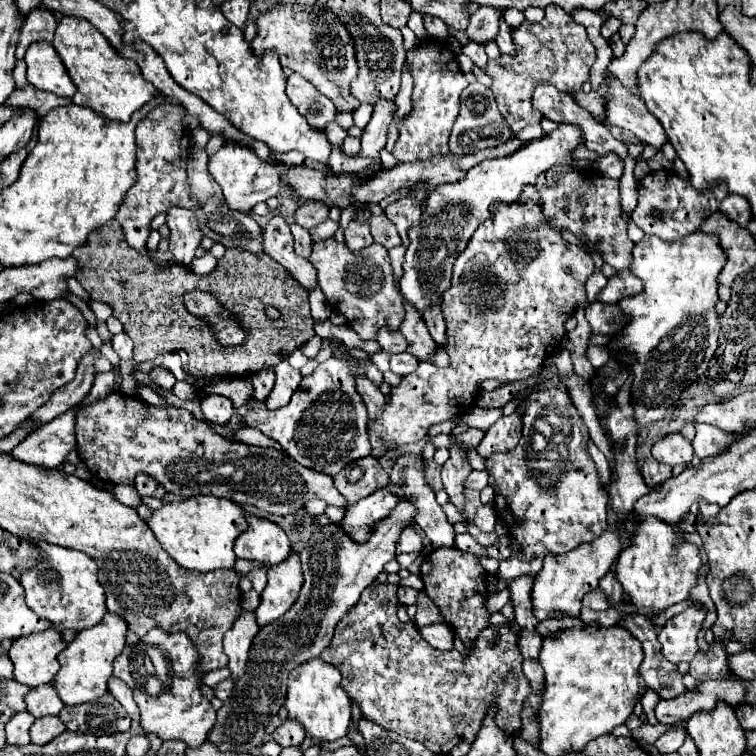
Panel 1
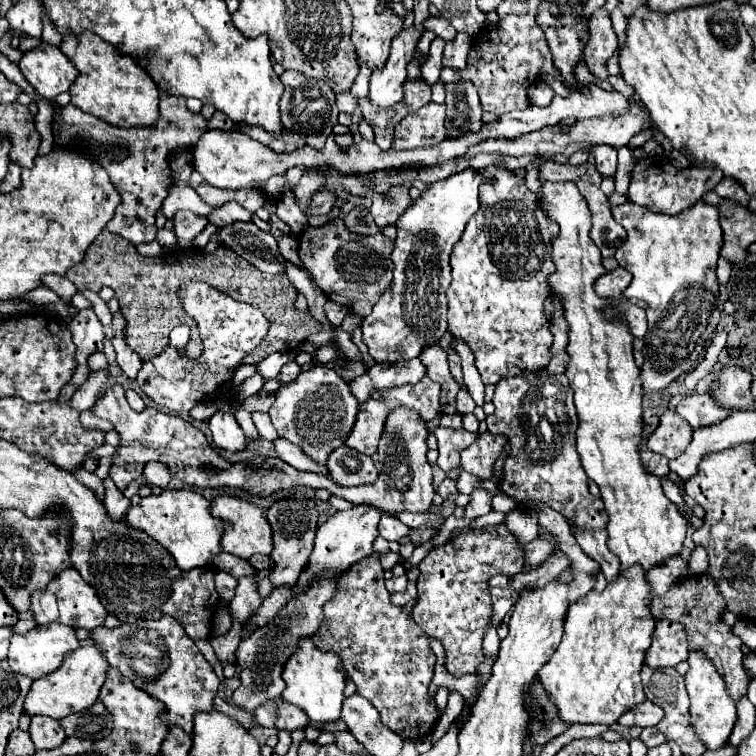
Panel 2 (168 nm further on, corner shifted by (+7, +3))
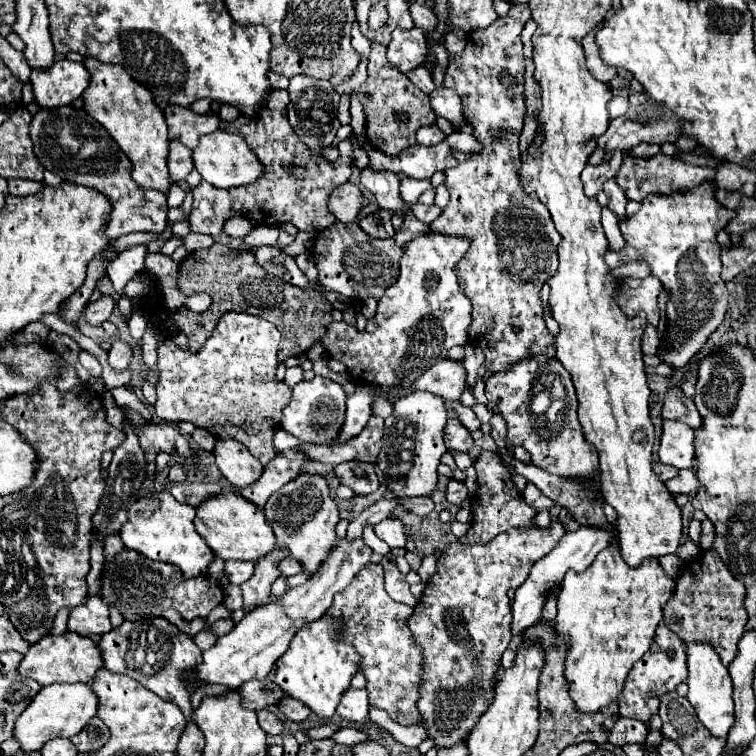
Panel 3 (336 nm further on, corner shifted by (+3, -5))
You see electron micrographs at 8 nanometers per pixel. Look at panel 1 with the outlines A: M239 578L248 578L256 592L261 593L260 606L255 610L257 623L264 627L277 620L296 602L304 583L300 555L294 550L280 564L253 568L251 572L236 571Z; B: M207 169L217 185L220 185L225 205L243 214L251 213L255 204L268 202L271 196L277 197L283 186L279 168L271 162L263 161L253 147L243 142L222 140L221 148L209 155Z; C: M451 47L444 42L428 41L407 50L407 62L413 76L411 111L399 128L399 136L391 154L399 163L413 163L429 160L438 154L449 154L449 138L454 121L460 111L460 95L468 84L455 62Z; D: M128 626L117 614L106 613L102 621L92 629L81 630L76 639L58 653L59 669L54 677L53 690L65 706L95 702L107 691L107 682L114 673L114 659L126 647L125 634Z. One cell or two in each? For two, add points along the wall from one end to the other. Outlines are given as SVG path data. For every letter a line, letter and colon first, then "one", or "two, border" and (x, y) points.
A: two, border (267, 567), (266, 585), (260, 592)
B: one
C: one
D: one

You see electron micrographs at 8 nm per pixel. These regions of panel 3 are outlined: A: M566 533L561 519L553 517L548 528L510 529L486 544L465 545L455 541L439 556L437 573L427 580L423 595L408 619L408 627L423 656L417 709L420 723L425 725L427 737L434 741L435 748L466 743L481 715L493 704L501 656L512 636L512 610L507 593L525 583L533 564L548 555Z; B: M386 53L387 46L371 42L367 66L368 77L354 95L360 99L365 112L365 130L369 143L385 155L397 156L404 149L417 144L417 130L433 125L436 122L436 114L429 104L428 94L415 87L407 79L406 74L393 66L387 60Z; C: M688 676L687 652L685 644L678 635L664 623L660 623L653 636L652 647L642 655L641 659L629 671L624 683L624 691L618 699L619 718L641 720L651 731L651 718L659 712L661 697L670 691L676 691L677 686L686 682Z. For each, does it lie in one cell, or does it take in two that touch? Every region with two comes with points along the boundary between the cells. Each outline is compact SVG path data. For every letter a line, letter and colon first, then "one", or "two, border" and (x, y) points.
A: one
B: one
C: one

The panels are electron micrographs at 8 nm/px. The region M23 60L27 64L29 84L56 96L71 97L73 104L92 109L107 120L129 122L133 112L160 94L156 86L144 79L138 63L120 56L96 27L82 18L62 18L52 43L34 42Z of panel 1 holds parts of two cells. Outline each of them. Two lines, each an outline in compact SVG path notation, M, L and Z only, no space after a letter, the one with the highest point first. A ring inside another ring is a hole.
M72 16L62 18L57 23L52 44L76 84L72 103L92 109L107 120L129 122L133 112L160 94L156 86L144 79L138 63L120 56L108 39L87 20Z
M34 42L26 50L27 80L38 90L72 97L77 87L52 43Z

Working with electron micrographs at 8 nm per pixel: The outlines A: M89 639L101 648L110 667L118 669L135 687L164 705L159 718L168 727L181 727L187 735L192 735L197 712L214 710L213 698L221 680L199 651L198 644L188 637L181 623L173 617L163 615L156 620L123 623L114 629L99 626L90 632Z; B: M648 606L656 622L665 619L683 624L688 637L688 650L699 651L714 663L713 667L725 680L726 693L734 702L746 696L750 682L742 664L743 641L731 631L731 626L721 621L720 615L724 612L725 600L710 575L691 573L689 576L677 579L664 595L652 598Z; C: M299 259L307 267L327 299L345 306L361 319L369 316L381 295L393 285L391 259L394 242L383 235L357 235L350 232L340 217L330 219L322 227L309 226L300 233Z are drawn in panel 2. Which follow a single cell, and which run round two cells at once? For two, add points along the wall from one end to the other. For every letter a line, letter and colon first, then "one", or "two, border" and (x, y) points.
A: one
B: one
C: one

